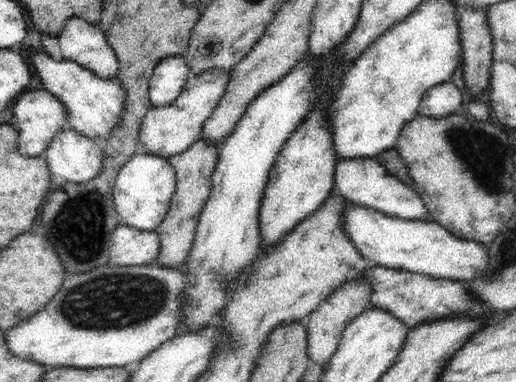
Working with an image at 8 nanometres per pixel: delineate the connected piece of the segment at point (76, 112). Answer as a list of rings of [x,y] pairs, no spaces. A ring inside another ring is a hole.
[[[35,53],[31,57],[31,68],[35,67],[43,89],[67,110],[69,127],[87,138],[107,140],[109,132],[119,115],[124,111],[125,92],[119,79],[101,79],[94,72],[79,66],[74,60],[57,61],[45,53]]]

